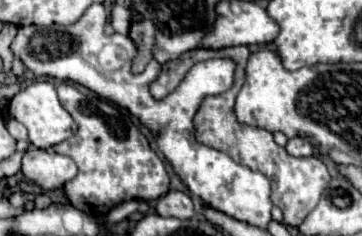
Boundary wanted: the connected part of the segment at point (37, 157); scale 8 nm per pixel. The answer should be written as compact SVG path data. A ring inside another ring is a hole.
M30 146L22 156L22 174L38 184L42 190L54 190L64 186L76 176L78 168L72 158L60 156L56 152L46 152Z

